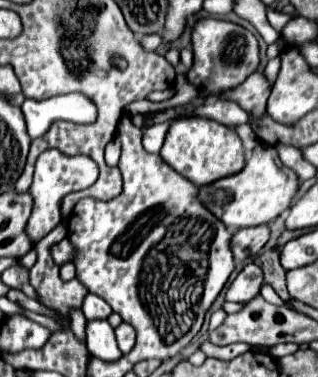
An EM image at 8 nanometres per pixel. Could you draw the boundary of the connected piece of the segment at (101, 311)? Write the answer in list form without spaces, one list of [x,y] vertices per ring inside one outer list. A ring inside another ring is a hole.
[[[87,294],[85,302],[83,302],[83,314],[87,320],[107,320],[111,316],[111,312],[113,312],[111,306],[103,298],[99,298],[95,294]]]

